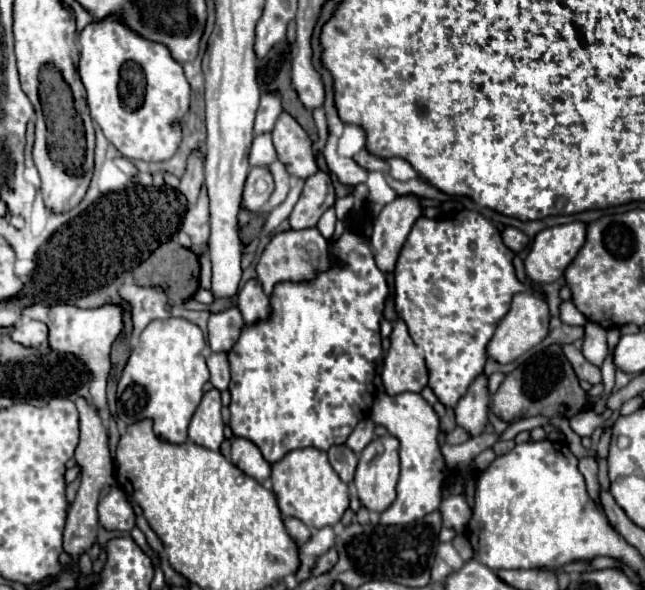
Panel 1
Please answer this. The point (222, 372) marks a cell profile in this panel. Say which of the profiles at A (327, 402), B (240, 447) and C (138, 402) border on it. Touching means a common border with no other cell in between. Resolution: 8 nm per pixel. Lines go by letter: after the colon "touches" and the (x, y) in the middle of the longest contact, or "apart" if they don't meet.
A: touches (229, 370)
B: apart
C: touches (208, 371)

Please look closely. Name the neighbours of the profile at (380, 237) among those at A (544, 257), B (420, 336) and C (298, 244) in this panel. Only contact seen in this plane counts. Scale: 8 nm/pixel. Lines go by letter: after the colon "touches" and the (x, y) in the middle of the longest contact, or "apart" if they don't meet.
A: apart
B: touches (404, 242)
C: apart

